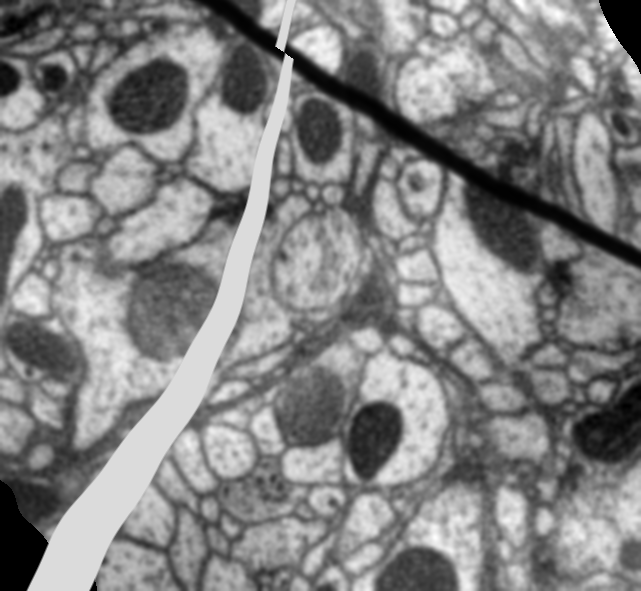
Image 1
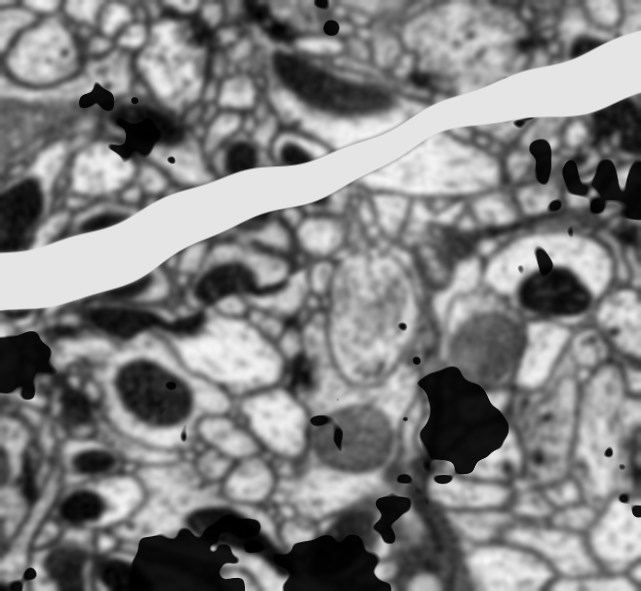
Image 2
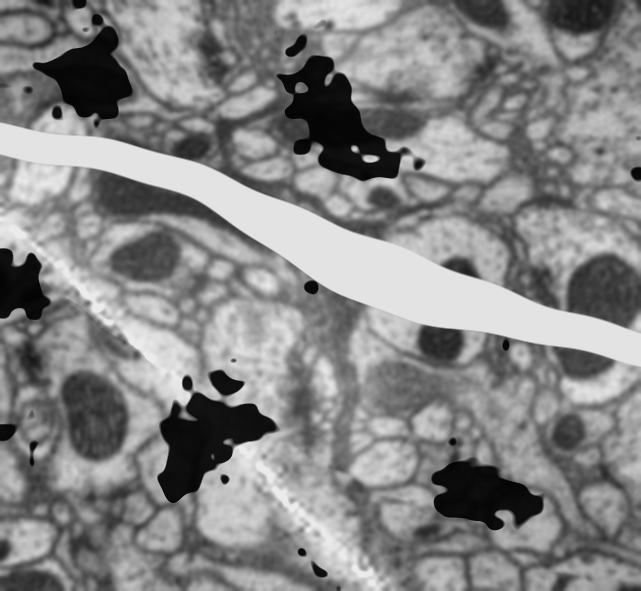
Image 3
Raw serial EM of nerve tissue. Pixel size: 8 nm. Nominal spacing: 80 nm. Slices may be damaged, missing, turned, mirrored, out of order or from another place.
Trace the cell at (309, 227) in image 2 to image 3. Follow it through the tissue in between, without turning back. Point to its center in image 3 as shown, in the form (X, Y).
(273, 169)

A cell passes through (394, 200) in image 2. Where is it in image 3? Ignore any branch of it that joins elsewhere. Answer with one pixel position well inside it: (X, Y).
(308, 182)

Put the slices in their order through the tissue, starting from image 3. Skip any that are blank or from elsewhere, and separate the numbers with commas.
3, 1, 2

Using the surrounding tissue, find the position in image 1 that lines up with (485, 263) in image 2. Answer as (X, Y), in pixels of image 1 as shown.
(388, 353)

